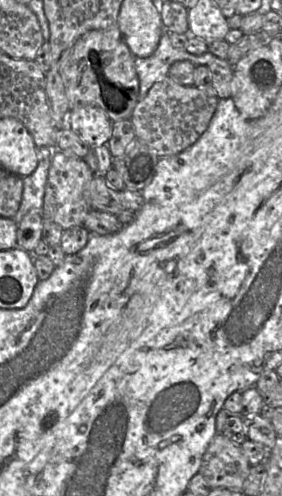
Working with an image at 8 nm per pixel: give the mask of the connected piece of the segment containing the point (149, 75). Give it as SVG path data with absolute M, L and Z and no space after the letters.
M163 27L163 34L154 54L148 58L135 58L135 69L139 78L139 101L146 97L154 83L168 76L169 68L173 63L187 60L195 66L208 65L214 58L217 57L209 51L203 55L194 55L185 49L176 49Z

